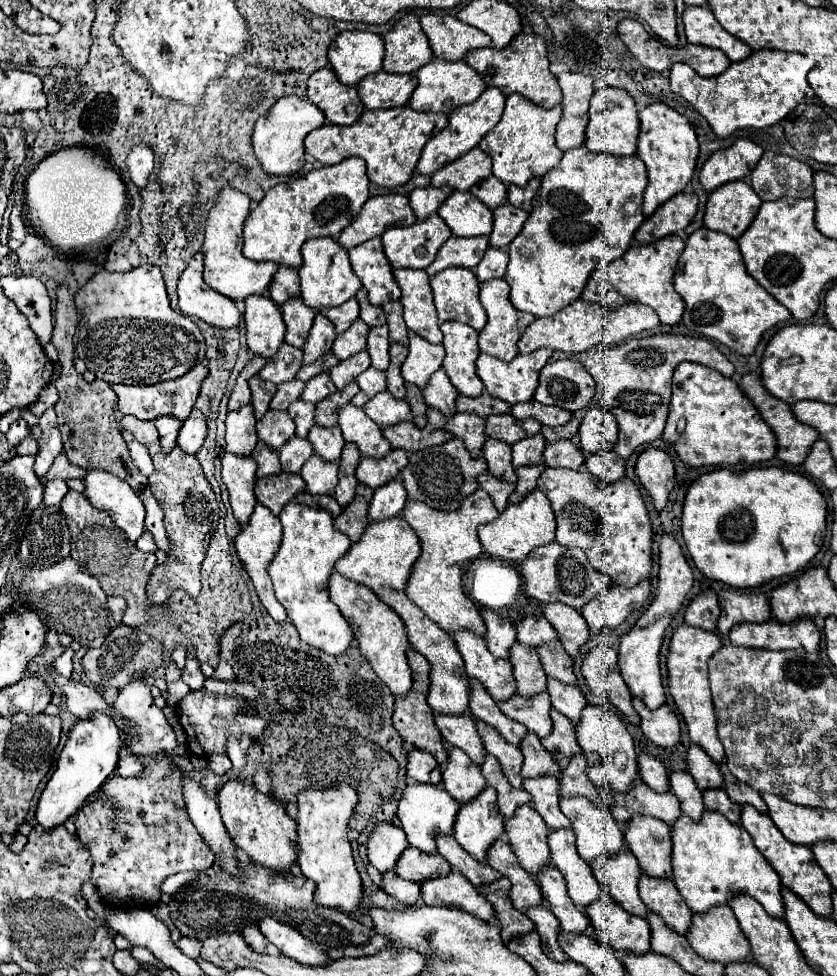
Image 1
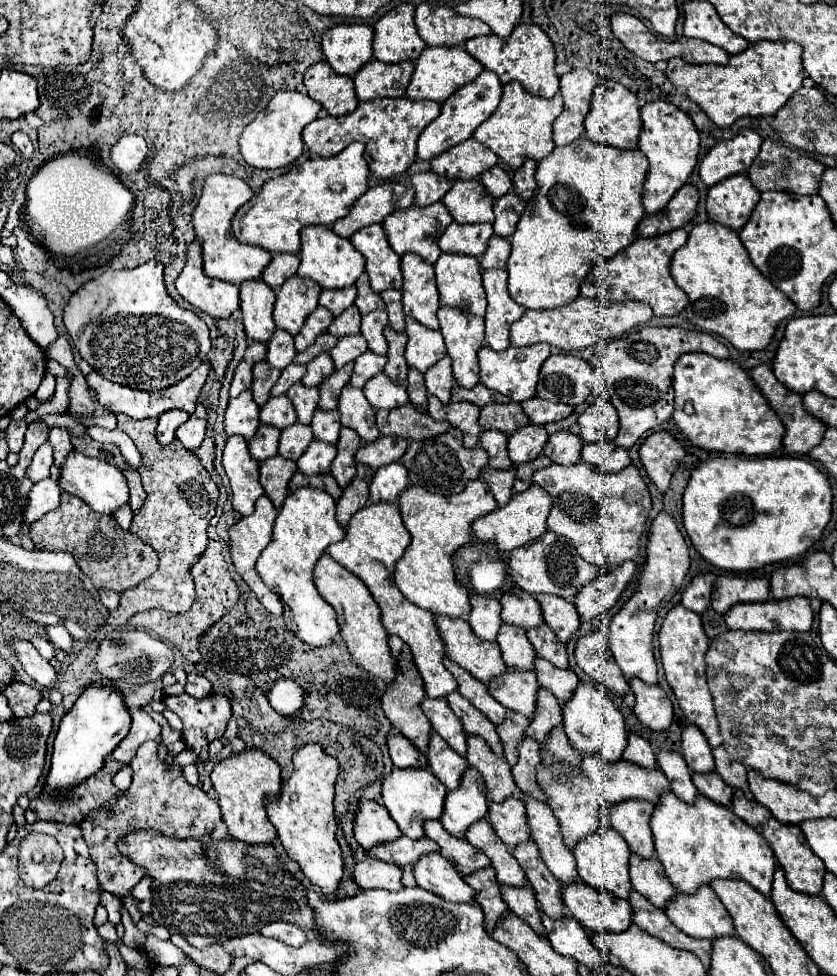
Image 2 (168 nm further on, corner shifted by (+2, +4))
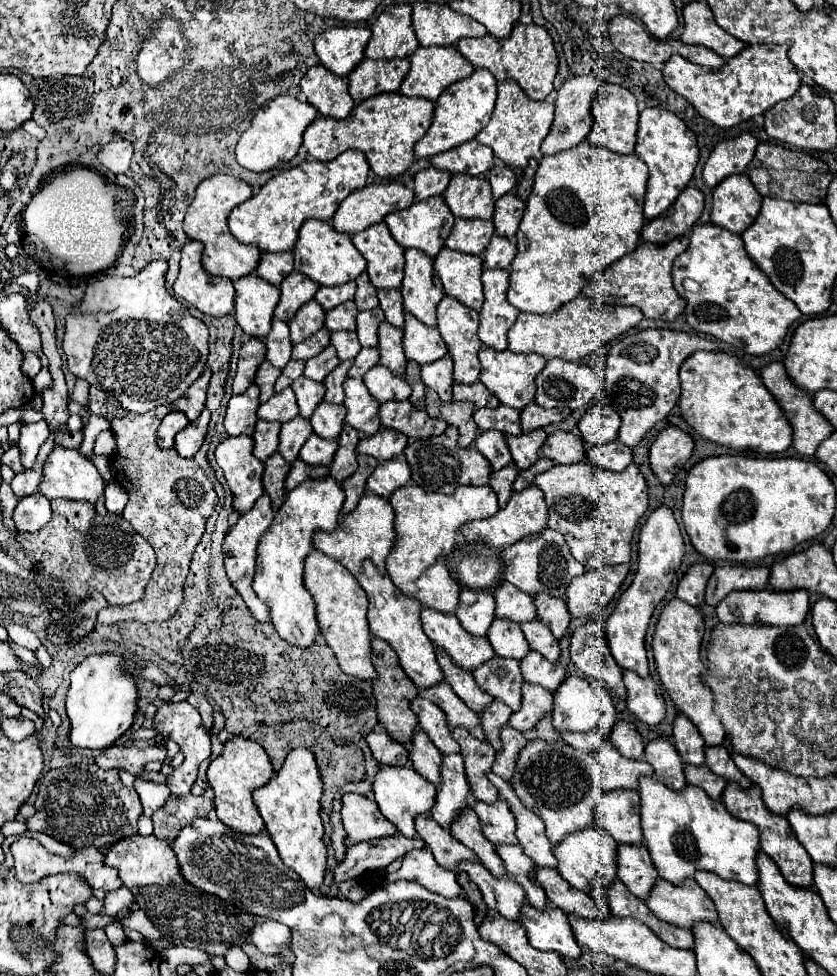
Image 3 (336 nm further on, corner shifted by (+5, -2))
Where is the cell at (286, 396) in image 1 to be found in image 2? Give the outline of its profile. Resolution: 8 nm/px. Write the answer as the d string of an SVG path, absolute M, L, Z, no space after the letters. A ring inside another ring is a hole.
M290 364L290 368L282 370L282 376L280 380L276 382L276 386L272 388L272 396L282 396L288 392L290 386L298 384L302 380L302 376L306 374L306 366L300 366L300 364Z

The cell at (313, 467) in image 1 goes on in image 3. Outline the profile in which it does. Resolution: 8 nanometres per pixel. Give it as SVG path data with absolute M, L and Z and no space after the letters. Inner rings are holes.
M311 434L309 440L303 444L299 458L307 464L321 464L321 466L331 466L335 450L337 450L337 440L329 438L319 438L317 434Z

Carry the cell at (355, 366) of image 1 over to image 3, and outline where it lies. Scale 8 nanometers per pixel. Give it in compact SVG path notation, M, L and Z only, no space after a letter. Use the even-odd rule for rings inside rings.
M343 330L343 332L331 332L331 344L337 348L337 356L341 360L351 360L361 350L357 334L355 332L347 332L347 330Z

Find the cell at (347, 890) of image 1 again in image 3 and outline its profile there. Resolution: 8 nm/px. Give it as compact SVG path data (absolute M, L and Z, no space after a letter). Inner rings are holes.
M295 748L287 754L279 772L261 788L253 790L255 806L265 822L269 836L273 838L277 852L285 866L295 870L305 886L315 888L323 882L327 870L327 850L323 844L323 822L319 816L323 782L317 762L307 748Z

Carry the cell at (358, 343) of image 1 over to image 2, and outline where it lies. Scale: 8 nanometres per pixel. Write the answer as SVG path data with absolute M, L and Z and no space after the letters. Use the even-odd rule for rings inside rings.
M350 306L340 316L336 316L334 322L330 324L328 332L332 336L336 336L336 338L360 334L360 312L358 312L358 308L356 306Z

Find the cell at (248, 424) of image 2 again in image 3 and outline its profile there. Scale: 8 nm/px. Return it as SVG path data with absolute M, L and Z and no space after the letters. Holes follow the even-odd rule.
M253 384L243 394L231 396L225 414L225 430L229 436L251 436L257 424L259 408L259 388Z

